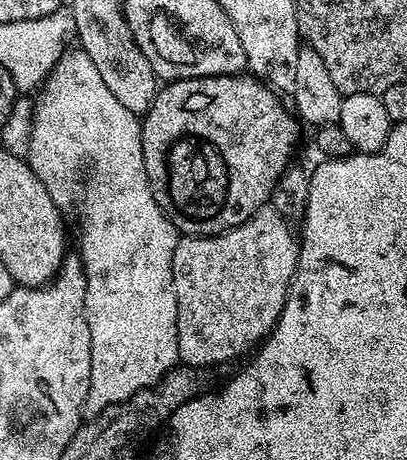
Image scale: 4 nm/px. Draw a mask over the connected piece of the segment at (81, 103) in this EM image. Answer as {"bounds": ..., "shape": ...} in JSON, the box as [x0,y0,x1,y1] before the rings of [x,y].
{"bounds":[27,47,179,411],"shape":[[[80,47],[70,48],[61,54],[57,65],[50,70],[49,76],[45,78],[37,95],[37,106],[33,109],[33,126],[29,129],[27,160],[31,171],[35,171],[43,187],[47,187],[58,209],[68,211],[69,208],[73,208],[81,216],[79,256],[81,266],[85,268],[85,318],[87,319],[87,331],[91,335],[91,379],[85,404],[90,410],[93,408],[93,411],[100,411],[106,409],[108,405],[117,405],[127,400],[141,389],[156,385],[170,369],[178,364],[179,343],[177,342],[177,300],[173,286],[173,256],[179,240],[179,230],[172,225],[168,215],[161,210],[151,191],[151,183],[147,179],[147,167],[143,163],[143,139],[138,114],[127,111],[127,107],[123,107],[123,103],[119,103],[119,99],[115,99],[115,95],[107,91],[107,83],[103,83],[103,78],[99,76],[95,63],[91,63],[91,59]]]}

